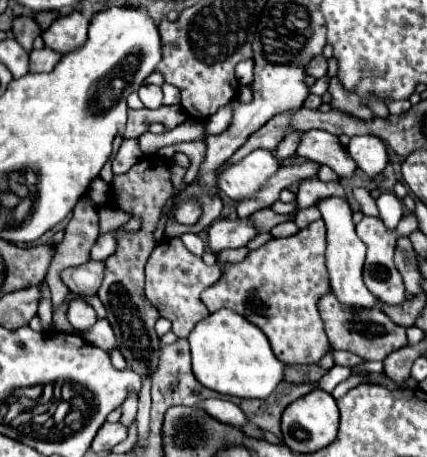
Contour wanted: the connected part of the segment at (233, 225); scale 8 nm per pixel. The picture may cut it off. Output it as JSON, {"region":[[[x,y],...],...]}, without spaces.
{"region":[[[246,218],[238,220],[216,220],[208,228],[208,252],[222,252],[226,248],[242,248],[256,236],[252,222]]]}

